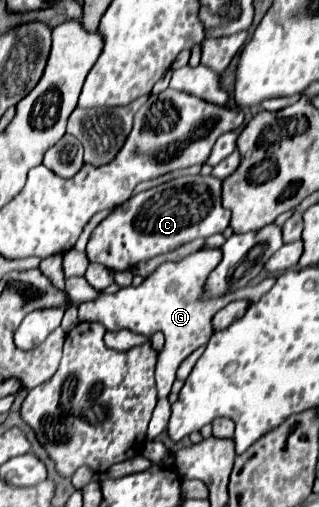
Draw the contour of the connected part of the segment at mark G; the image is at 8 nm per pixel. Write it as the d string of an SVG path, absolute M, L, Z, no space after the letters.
M201 248L179 262L165 262L153 274L149 274L139 286L123 288L115 294L99 296L95 300L83 302L79 306L79 320L101 322L107 330L127 328L131 332L151 336L155 332L165 334L165 348L159 352L155 369L156 389L159 398L167 398L175 382L179 364L195 352L199 346L205 346L213 336L213 316L231 300L260 300L275 284L274 278L266 278L256 286L243 286L231 294L219 298L203 298L203 286L209 272L219 264L221 248Z

